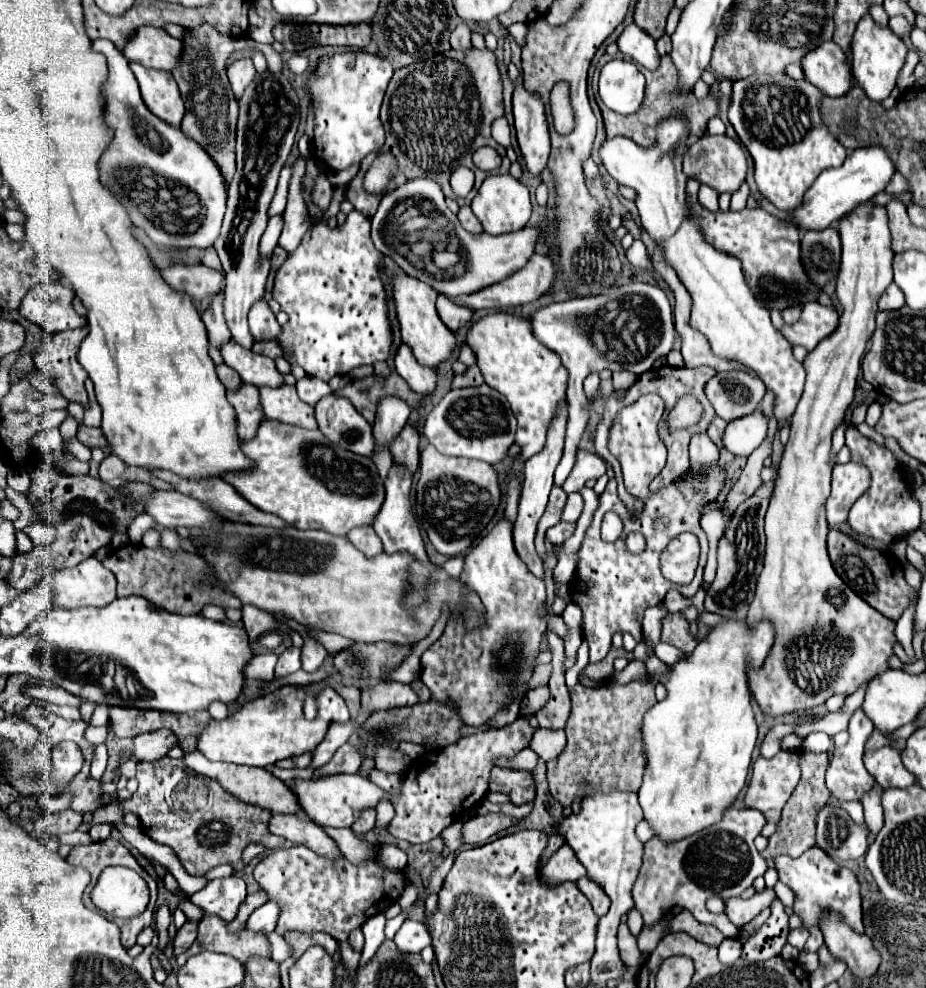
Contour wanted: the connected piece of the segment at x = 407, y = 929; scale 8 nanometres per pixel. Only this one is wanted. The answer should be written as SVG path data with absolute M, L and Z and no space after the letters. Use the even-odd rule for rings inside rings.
M406 920L402 928L396 932L394 942L406 954L420 954L426 946L430 946L430 934L424 922Z

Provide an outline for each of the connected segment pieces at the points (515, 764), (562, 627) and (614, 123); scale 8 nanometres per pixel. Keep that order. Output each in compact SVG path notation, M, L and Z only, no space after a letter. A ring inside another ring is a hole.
M529 747L520 751L512 760L496 759L495 765L501 768L512 768L514 770L526 770L532 772L538 763L538 755Z
M546 614L546 620L548 620L548 628L550 628L552 632L556 632L560 638L564 638L564 636L566 636L566 630L568 630L568 626L564 624L564 620L562 620L560 616Z
M662 58L660 68L656 72L644 70L644 76L646 76L646 106L642 106L642 110L638 114L622 116L622 114L616 114L616 112L608 110L606 106L600 106L608 138L626 136L626 138L632 138L636 144L640 144L644 148L650 148L656 142L656 128L658 128L660 120L668 118L668 116L674 116L674 114L688 120L690 136L704 136L706 122L718 114L718 96L716 96L714 88L710 88L708 96L702 98L702 100L698 100L690 92L680 92L680 78L678 78L676 66L672 64L672 58Z

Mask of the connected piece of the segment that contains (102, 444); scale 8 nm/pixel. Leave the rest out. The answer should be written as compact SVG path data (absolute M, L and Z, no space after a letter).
M82 426L80 430L78 430L78 436L76 436L84 446L88 446L88 448L100 448L106 456L110 454L108 452L108 442L106 442L106 438L104 438L104 434L102 434L102 430L100 428L88 428L88 426Z

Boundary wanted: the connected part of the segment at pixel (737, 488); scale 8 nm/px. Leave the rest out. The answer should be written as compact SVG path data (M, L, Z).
M765 439L763 443L748 457L747 464L724 502L729 514L728 524L740 503L751 497L762 485L760 471L764 460L772 453L773 439Z

